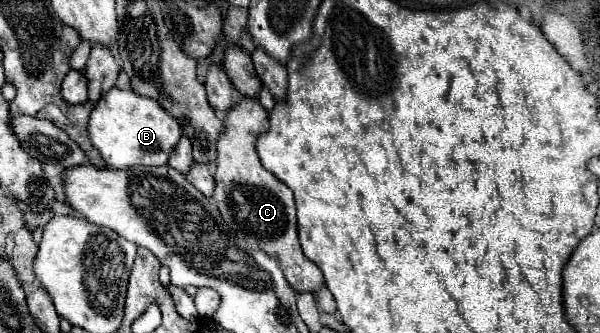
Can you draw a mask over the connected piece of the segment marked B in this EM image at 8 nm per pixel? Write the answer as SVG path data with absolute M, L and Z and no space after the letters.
M113 89L99 99L89 119L89 139L109 165L109 169L125 169L133 165L165 165L167 153L181 139L181 127L157 101L137 95L131 89Z

